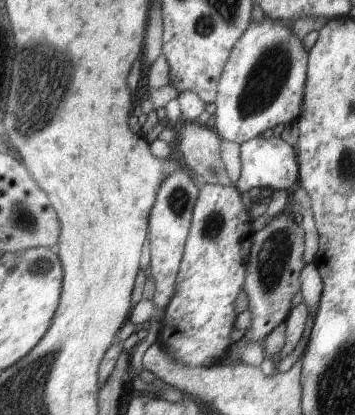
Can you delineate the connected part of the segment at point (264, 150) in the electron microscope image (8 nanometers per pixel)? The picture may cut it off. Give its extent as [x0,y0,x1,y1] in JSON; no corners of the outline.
[235,135,298,193]

